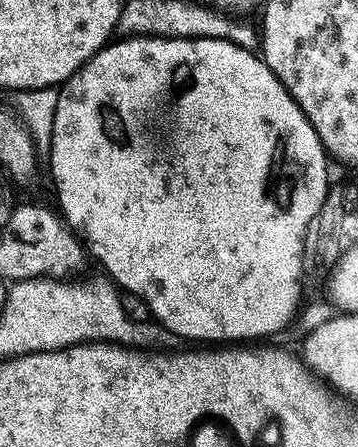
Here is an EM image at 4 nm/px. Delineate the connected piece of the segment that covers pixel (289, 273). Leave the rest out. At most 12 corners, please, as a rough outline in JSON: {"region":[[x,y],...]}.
{"region":[[255,51],[59,88],[64,223],[181,340],[297,312],[329,156]]}

